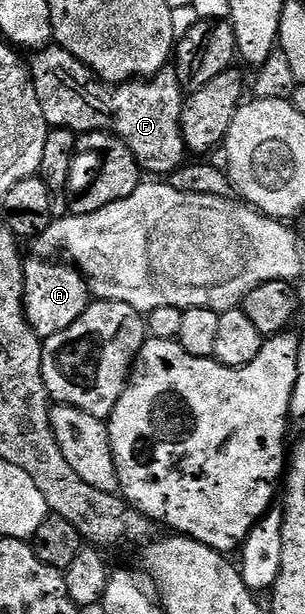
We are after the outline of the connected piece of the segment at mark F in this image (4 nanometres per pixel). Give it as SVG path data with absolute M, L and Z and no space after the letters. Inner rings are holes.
M51 44L37 52L30 64L32 86L40 100L42 115L53 129L81 133L113 133L138 159L141 170L170 175L186 161L182 113L185 91L178 83L175 68L165 67L150 79L125 81L117 87L100 80L70 51Z

